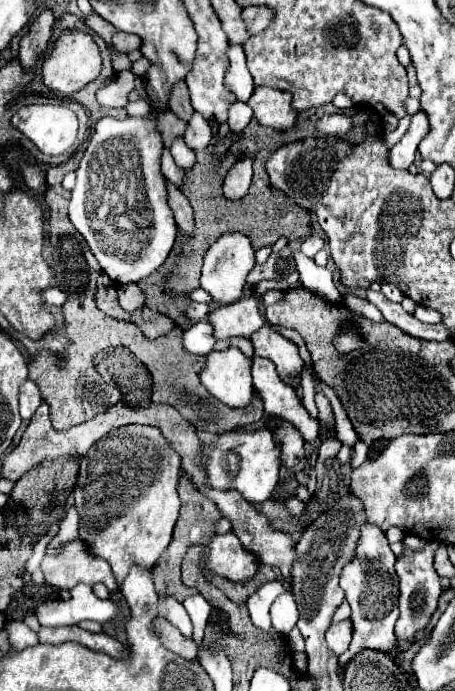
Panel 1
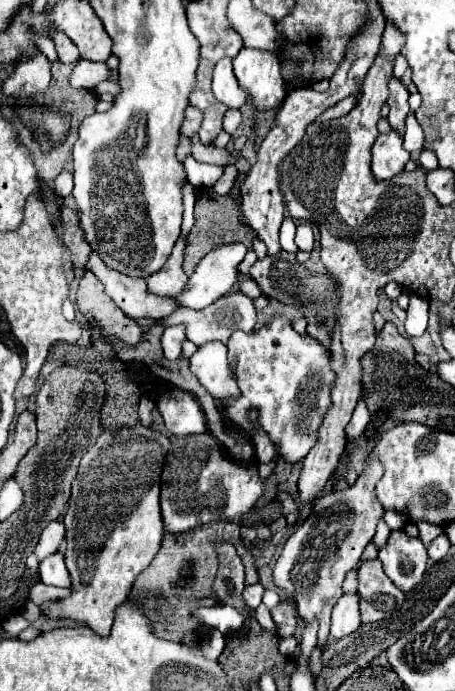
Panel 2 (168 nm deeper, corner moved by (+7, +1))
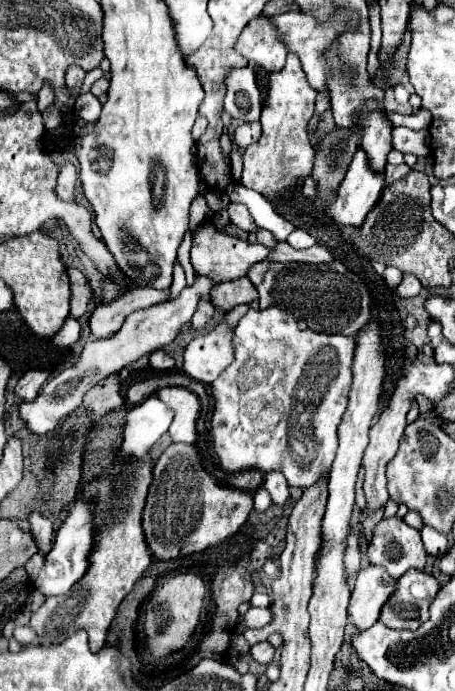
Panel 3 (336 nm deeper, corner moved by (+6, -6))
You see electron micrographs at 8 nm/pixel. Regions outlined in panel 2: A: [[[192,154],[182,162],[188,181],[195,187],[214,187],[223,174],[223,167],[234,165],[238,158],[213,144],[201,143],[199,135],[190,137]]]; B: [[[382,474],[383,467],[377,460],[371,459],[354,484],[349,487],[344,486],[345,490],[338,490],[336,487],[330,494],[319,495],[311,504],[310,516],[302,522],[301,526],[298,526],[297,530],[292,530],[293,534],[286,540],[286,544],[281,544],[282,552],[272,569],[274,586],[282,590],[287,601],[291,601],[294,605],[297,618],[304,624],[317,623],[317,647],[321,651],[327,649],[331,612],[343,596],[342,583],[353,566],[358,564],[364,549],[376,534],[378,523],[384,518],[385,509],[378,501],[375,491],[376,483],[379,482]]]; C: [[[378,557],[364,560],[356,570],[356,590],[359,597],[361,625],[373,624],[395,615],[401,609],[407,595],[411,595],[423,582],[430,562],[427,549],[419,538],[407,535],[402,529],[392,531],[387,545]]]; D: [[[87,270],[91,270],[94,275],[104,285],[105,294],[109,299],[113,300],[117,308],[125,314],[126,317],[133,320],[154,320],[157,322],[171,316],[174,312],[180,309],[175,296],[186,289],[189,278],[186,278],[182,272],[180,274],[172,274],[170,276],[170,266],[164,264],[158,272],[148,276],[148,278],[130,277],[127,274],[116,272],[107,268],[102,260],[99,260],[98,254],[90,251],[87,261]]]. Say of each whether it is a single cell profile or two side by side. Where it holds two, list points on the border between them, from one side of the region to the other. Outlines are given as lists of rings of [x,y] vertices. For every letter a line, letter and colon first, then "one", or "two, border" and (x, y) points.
A: two, border (191, 155), (199, 161), (222, 167)
B: one
C: two, border (378, 557), (385, 575), (406, 595)
D: two, border (145, 279), (146, 287), (152, 293), (174, 297)

